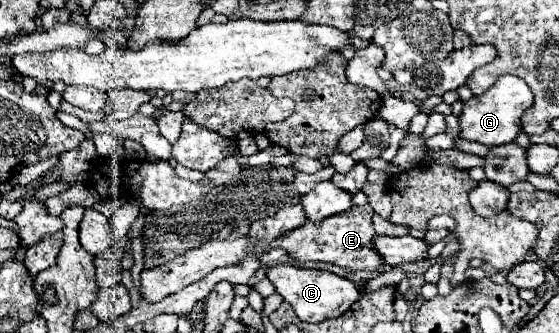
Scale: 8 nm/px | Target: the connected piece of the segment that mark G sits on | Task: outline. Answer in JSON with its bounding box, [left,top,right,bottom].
[458,75,534,147]

